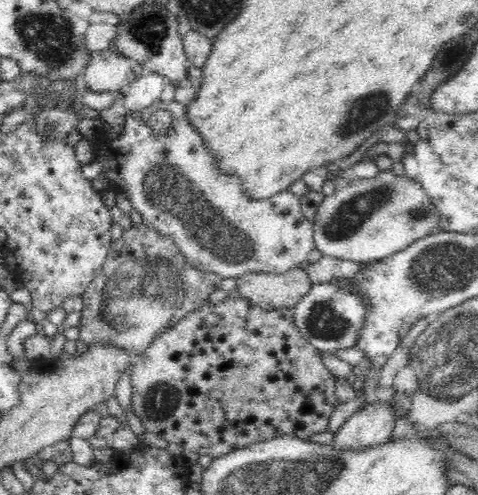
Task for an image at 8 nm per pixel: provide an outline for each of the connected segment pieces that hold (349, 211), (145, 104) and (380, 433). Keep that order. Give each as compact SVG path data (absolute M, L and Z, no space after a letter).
M396 167L379 171L374 178L351 181L341 190L336 189L331 195L326 195L313 222L313 237L322 255L367 263L399 253L417 239L428 236L434 228L438 228L438 222L438 211L422 185Z
M145 72L134 76L134 79L119 89L119 92L124 95L124 104L128 112L138 112L156 104L160 100L162 89L170 83L170 79L162 75Z
M391 400L366 405L354 413L335 432L331 445L335 450L366 450L390 440L396 424Z

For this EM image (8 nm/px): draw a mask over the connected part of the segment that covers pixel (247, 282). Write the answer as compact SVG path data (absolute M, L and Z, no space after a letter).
M294 267L284 274L246 274L237 279L239 298L266 310L292 309L313 284L304 269Z

